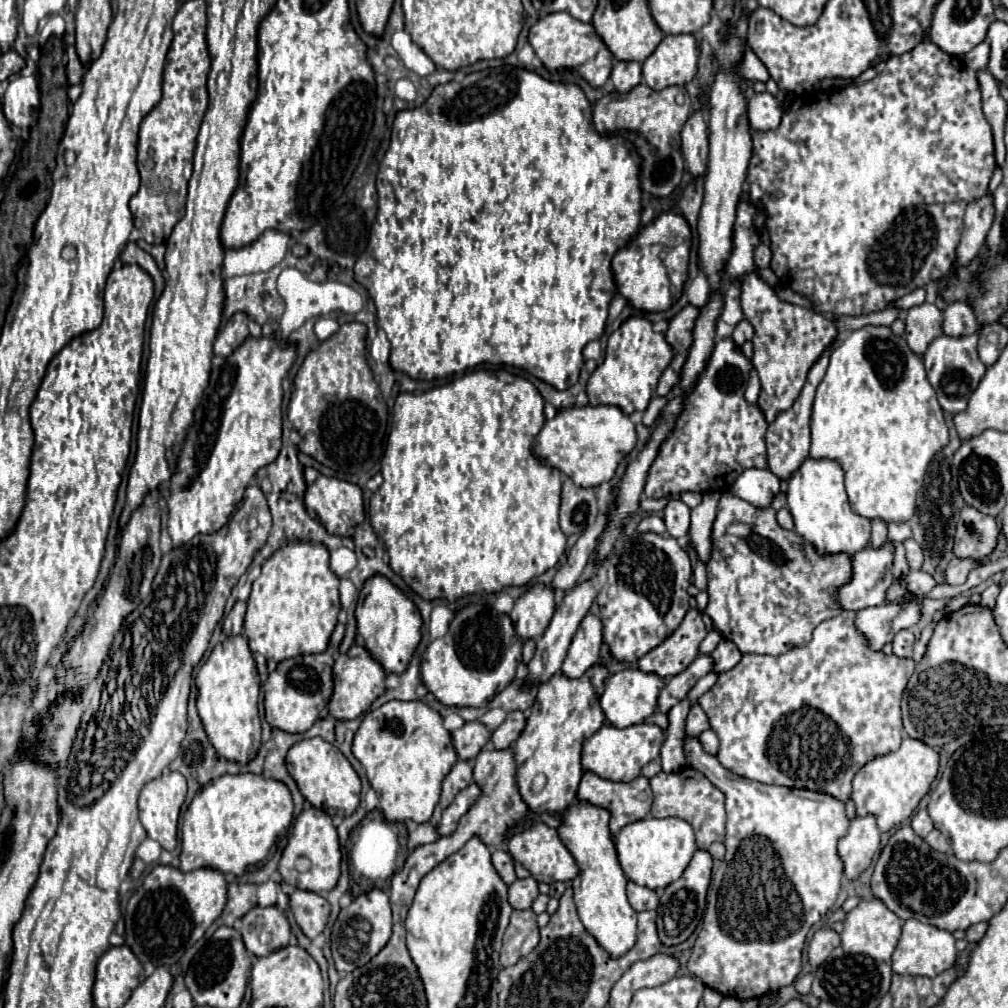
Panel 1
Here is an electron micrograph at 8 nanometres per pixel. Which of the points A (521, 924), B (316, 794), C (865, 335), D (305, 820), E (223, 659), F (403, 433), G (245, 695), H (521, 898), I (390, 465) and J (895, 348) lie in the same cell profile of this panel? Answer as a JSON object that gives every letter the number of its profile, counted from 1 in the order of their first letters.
{"A":1,"B":2,"C":3,"D":4,"E":5,"F":6,"G":5,"H":7,"I":6,"J":3}

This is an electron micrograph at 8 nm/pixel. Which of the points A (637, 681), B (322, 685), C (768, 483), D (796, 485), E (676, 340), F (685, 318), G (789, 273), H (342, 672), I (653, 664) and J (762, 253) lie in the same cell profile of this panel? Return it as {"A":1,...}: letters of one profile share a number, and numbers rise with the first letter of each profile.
{"A":1,"B":2,"C":3,"D":4,"E":5,"F":5,"G":6,"H":7,"I":8,"J":9}

